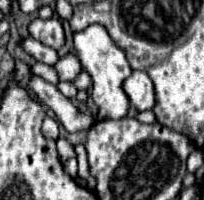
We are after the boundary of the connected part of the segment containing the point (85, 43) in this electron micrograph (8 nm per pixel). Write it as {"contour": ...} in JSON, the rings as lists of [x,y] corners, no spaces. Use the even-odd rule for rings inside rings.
{"contour":[[[91,25],[83,33],[75,33],[75,51],[83,69],[91,75],[91,99],[97,105],[97,119],[123,119],[129,111],[129,97],[123,91],[123,81],[131,75],[129,61],[125,53],[107,37],[107,31],[101,25]]]}

